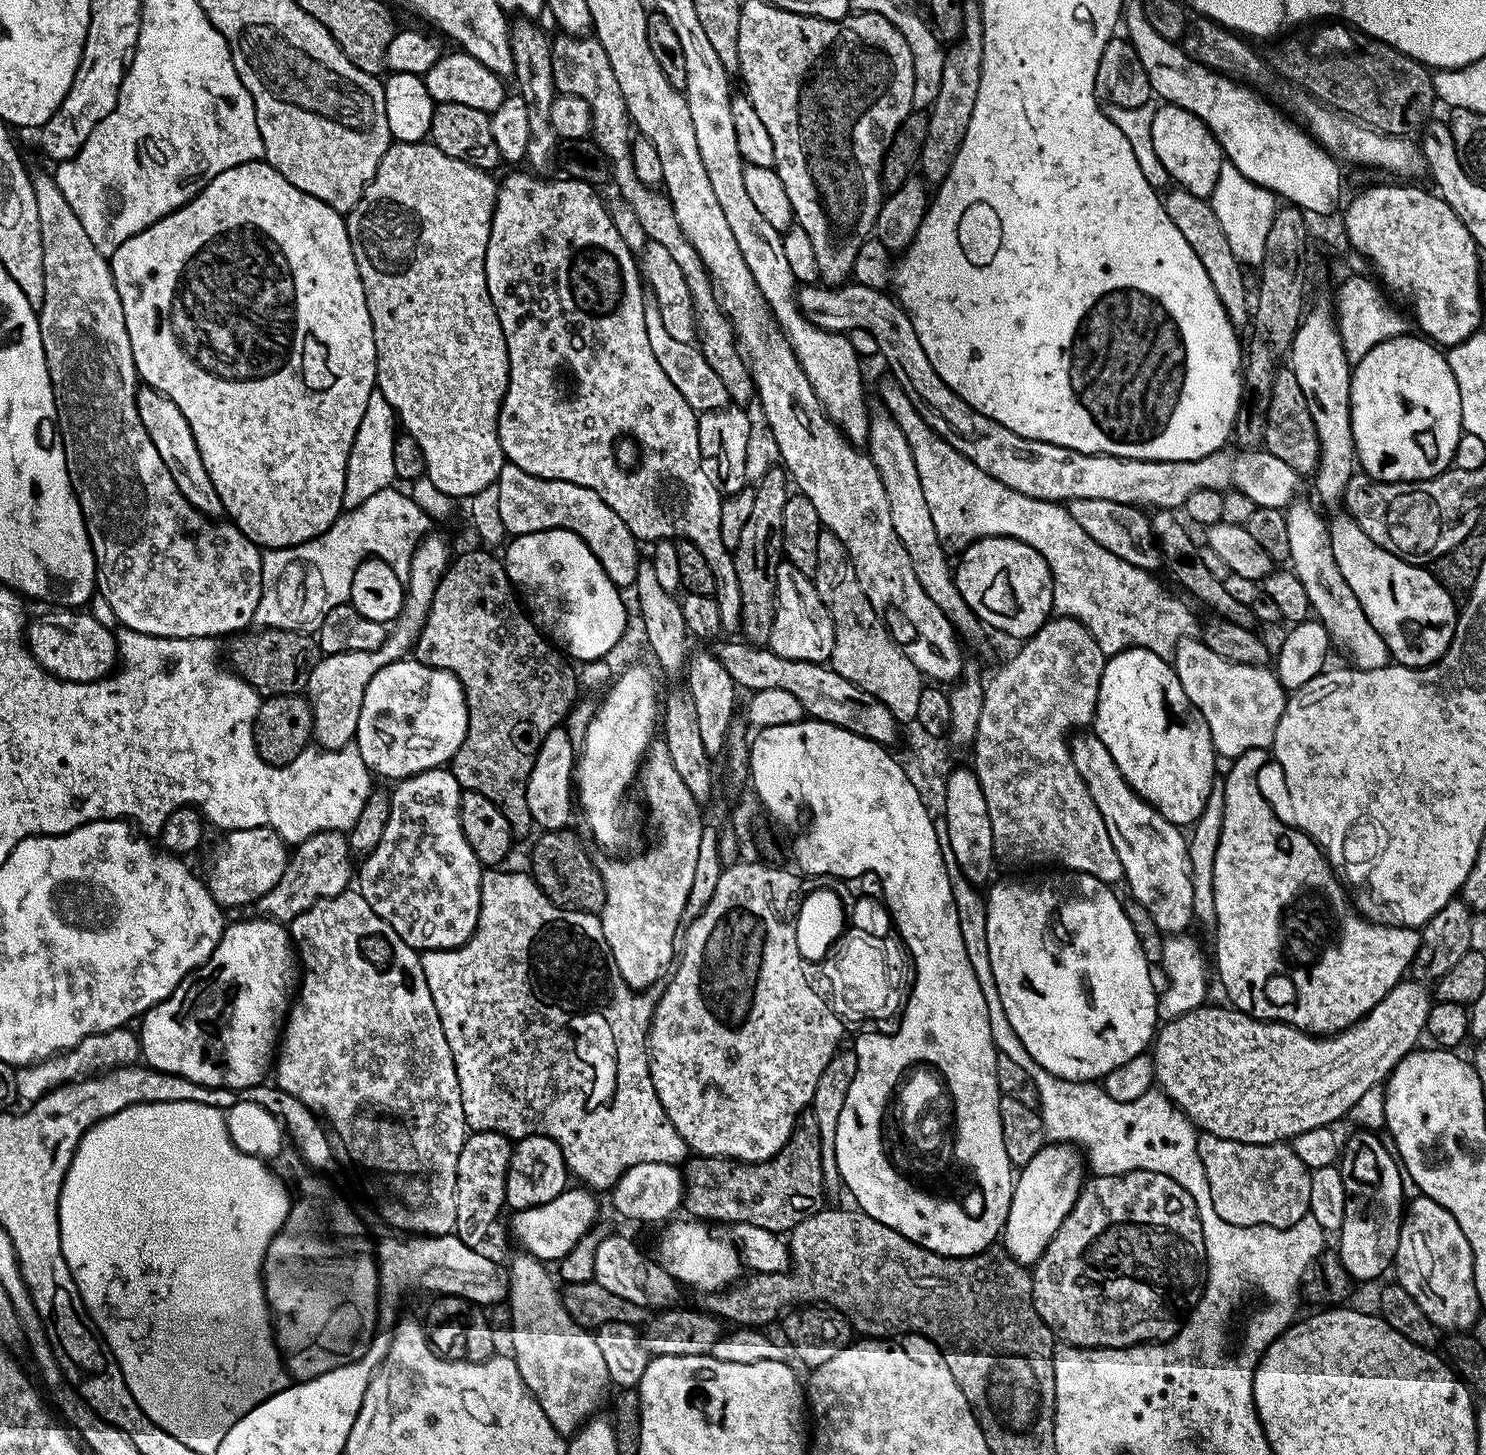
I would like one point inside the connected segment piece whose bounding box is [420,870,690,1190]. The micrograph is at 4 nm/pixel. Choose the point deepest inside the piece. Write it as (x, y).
(547, 1038)

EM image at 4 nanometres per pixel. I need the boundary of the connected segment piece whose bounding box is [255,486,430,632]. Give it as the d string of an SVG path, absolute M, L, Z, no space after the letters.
M396 486L384 488L367 498L356 509L350 509L336 517L333 524L314 540L307 540L293 548L270 548L262 555L262 594L258 602L255 623L260 628L288 628L292 632L318 630L322 618L334 610L334 606L349 603L350 582L354 582L354 570L364 560L375 558L386 562L394 574L407 577L412 568L412 555L416 546L425 539L424 532L430 517L416 505L407 491L399 492Z

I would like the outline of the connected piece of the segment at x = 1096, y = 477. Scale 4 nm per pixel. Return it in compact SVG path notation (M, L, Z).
M855 282L845 283L843 286L804 286L799 289L798 303L801 312L807 316L811 324L817 324L828 332L847 333L847 328L859 330L868 328L874 334L875 351L880 351L882 359L888 363L891 379L898 381L902 390L906 390L906 398L914 402L914 410L940 437L958 454L962 454L978 470L990 474L998 482L1010 486L1018 494L1026 494L1030 498L1050 500L1053 502L1067 502L1078 498L1106 498L1106 502L1122 502L1143 506L1148 510L1180 510L1183 509L1186 498L1194 494L1194 490L1218 490L1225 493L1229 489L1236 489L1246 494L1258 508L1287 509L1288 505L1297 499L1296 491L1300 488L1301 473L1290 470L1286 462L1274 458L1267 450L1221 450L1214 454L1206 454L1206 458L1193 460L1131 460L1121 456L1101 456L1098 452L1079 452L1062 446L1054 446L1050 442L1022 438L1014 434L1014 430L1006 430L998 422L986 418L978 410L974 410L930 366L930 358L926 358L926 350L922 350L922 342L918 342L918 334L914 331L914 322L910 322L907 312L900 301L887 296L887 291L871 288L865 284Z

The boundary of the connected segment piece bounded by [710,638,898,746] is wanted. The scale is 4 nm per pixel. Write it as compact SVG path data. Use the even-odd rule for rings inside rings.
M720 638L710 646L712 656L722 663L737 689L748 688L749 693L758 690L786 690L794 694L798 702L802 702L805 713L813 720L833 724L842 730L850 730L875 744L892 746L895 742L898 721L894 714L890 714L890 710L886 710L886 706L882 706L878 698L854 686L854 682L846 682L846 678L842 678L842 674L835 672L828 664L798 662L794 658L782 658L774 654L767 646L739 643L726 642L724 638Z

